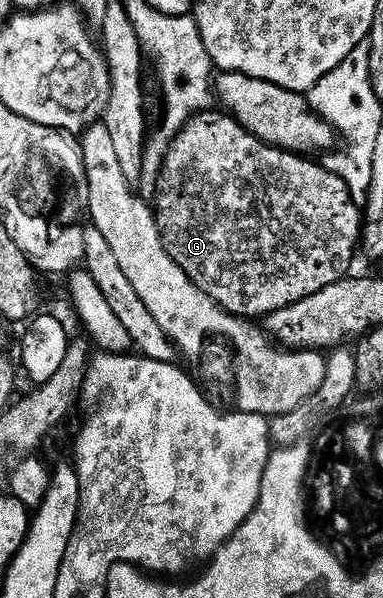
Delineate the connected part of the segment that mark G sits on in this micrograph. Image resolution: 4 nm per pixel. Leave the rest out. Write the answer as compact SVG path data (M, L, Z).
M218 109L199 111L197 115L191 115L189 121L182 126L182 130L171 141L170 148L164 152L156 190L153 192L155 193L154 199L152 198L154 221L158 226L164 249L168 257L172 257L172 261L176 261L180 269L184 269L184 273L190 280L230 315L251 321L271 315L274 311L284 309L288 305L304 301L309 295L320 293L320 289L332 285L349 272L346 270L349 269L350 262L354 259L354 250L357 252L360 247L364 222L363 212L359 204L355 203L353 197L350 196L350 190L345 181L336 173L328 170L325 165L318 164L317 167L310 159L313 158L303 157L292 151L283 151L280 147L271 147L269 143L257 139L251 131L245 131L229 114Z

